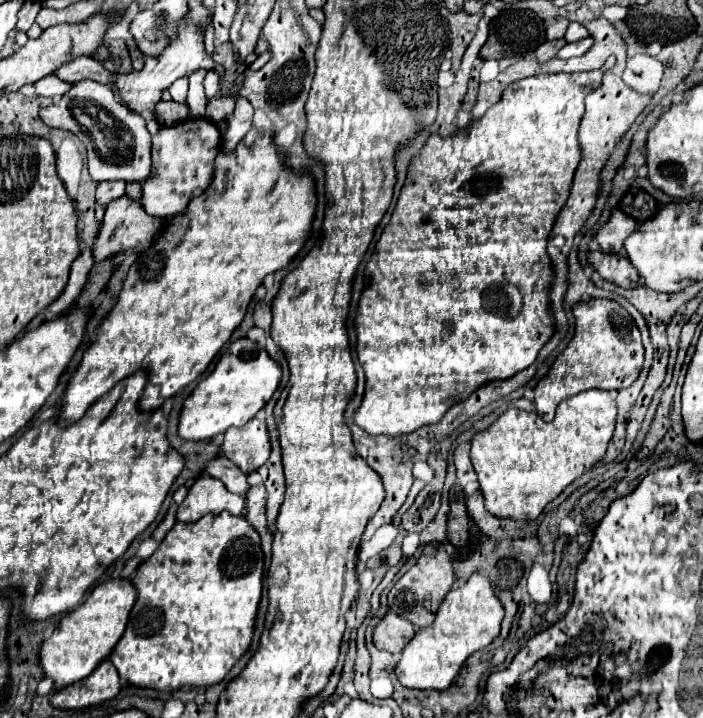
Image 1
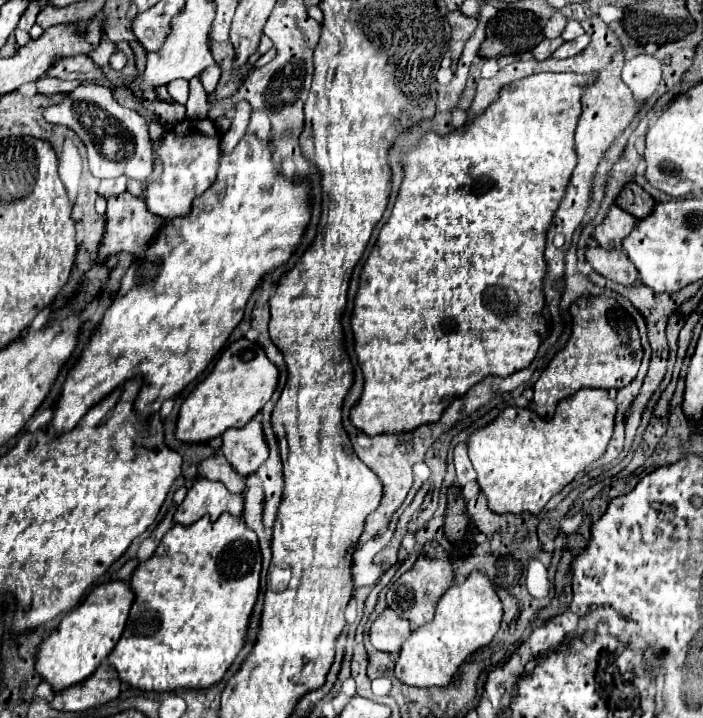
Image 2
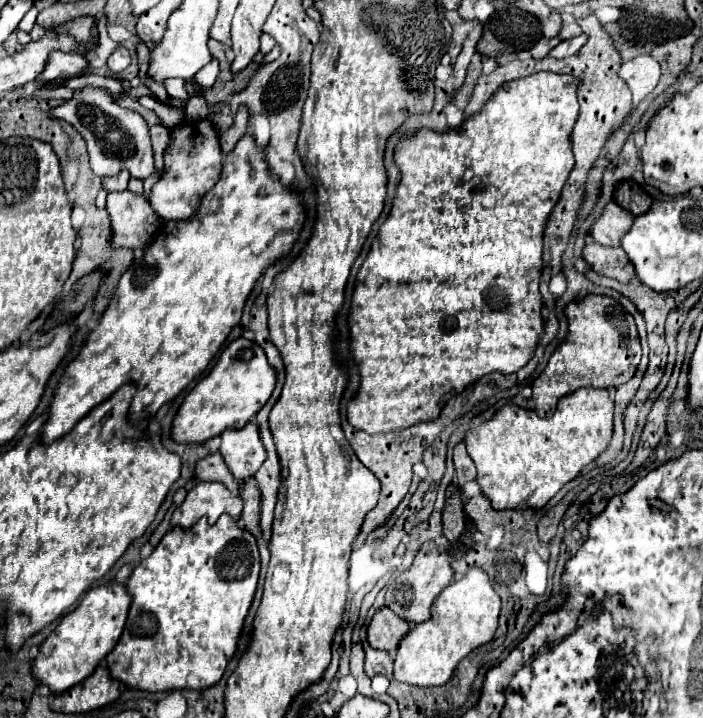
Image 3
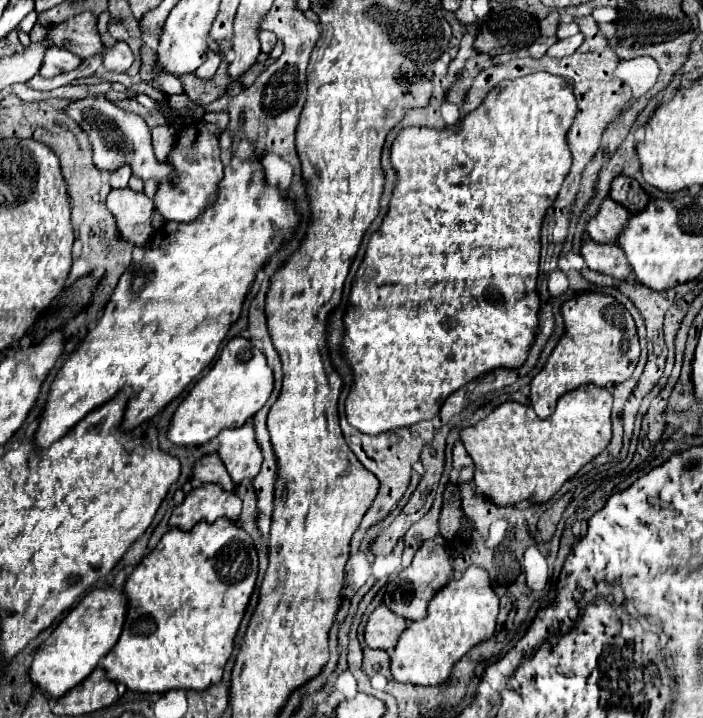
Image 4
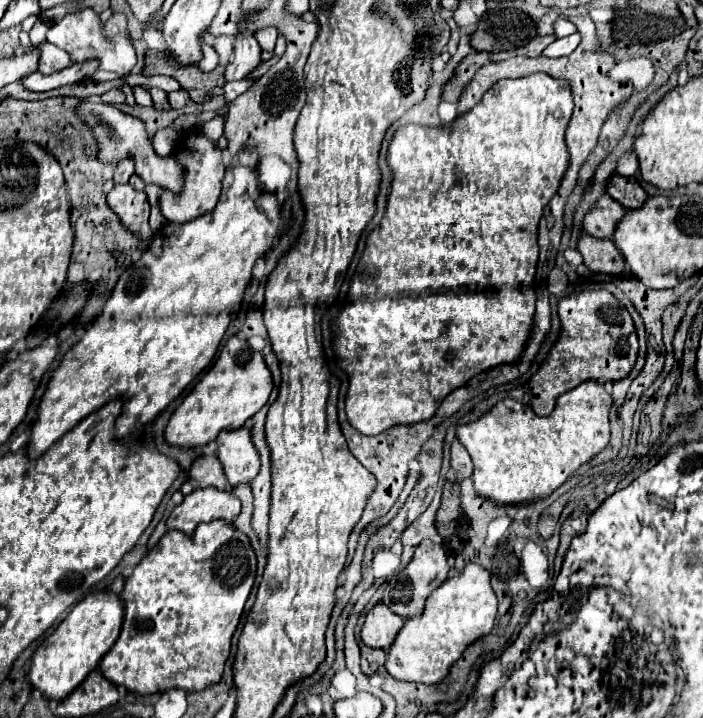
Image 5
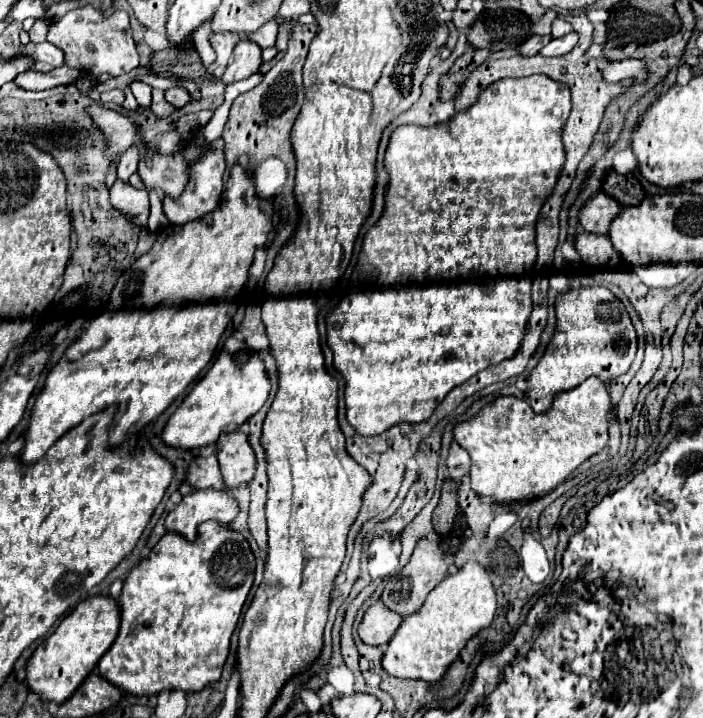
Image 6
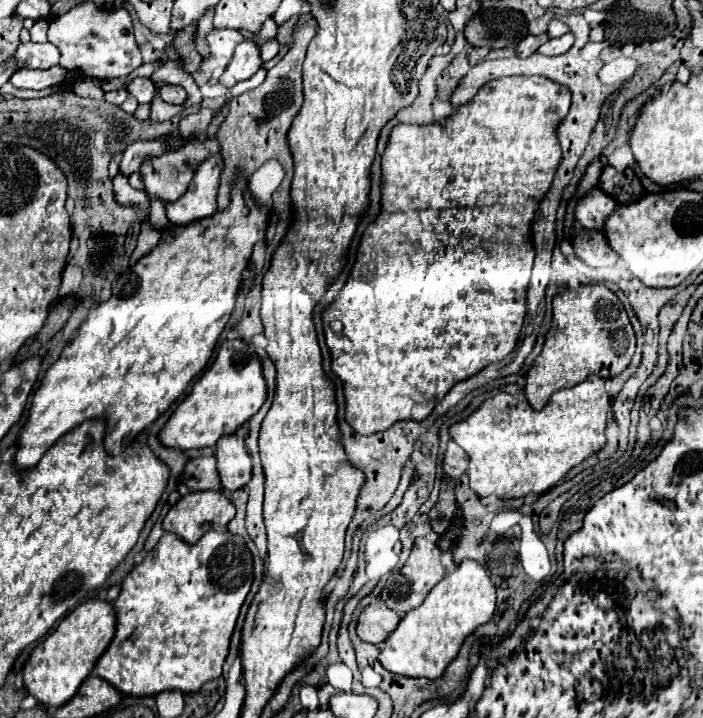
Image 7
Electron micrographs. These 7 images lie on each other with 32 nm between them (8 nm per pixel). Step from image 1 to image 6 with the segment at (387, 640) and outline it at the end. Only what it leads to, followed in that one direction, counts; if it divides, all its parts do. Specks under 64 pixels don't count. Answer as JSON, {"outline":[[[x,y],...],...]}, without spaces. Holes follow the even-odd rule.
{"outline":[[[376,600],[362,616],[362,622],[358,626],[358,636],[362,642],[370,646],[384,646],[386,640],[392,638],[392,632],[400,626],[402,616],[386,608],[382,600]]]}

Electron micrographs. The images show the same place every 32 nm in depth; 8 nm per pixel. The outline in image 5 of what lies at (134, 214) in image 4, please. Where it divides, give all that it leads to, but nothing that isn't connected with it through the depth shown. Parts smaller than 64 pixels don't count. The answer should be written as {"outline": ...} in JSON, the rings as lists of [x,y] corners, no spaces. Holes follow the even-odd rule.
{"outline":[[[116,184],[108,192],[108,204],[120,216],[122,224],[130,232],[138,234],[138,238],[152,236],[152,230],[148,226],[150,204],[148,204],[146,192],[134,190],[130,184]]]}

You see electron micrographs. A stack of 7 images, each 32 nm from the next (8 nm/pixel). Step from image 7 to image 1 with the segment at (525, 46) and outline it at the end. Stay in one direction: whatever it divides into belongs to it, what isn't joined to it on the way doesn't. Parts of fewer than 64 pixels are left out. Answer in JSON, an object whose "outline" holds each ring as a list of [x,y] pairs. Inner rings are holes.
{"outline":[[[560,38],[560,40],[552,40],[552,42],[542,42],[542,44],[534,50],[534,54],[536,54],[538,62],[548,62],[550,58],[556,56],[556,52],[558,52],[564,44],[566,44],[564,38]]]}

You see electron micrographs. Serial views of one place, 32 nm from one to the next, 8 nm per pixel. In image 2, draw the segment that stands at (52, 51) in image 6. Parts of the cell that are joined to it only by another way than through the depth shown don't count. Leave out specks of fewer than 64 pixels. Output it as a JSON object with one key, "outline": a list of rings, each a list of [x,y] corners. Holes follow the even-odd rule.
{"outline":[[[56,56],[56,62],[50,66],[50,70],[44,74],[44,78],[60,78],[60,80],[90,80],[90,78],[102,78],[104,74],[100,68],[86,56]]]}

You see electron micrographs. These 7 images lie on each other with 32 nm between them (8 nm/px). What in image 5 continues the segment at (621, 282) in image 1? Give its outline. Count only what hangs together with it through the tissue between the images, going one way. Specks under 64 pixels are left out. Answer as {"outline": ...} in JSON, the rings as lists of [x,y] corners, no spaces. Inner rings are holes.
{"outline":[[[582,233],[577,250],[583,257],[584,264],[594,272],[604,272],[612,276],[626,274],[626,264],[620,252],[616,252],[616,246],[612,240],[596,239],[586,233]]]}

